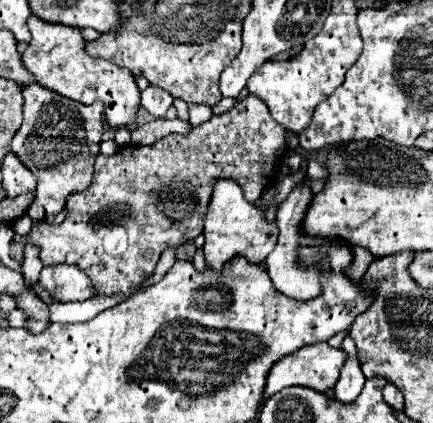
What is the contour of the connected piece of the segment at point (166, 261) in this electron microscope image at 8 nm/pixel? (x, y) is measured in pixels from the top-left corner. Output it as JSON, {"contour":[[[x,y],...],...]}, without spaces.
{"contour":[[[167,250],[167,254],[161,256],[155,272],[157,272],[157,274],[165,274],[173,264],[175,264],[175,250]]]}

